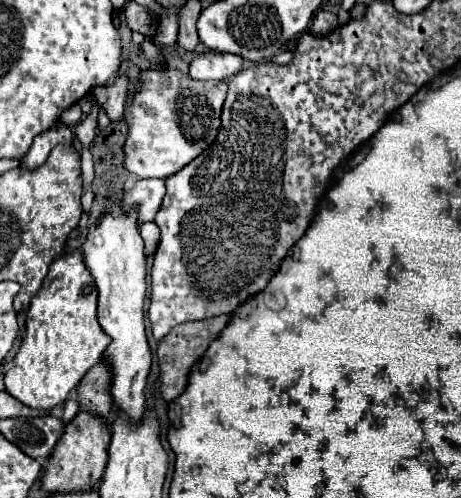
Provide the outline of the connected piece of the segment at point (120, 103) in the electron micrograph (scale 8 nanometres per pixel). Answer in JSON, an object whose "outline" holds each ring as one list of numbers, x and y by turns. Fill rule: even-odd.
{"outline":[[119,73,115,77,115,81,111,81,109,85,91,91,97,97,97,101,105,107,111,121,119,121,123,117,125,99,127,99,127,85,129,85,127,73]]}

